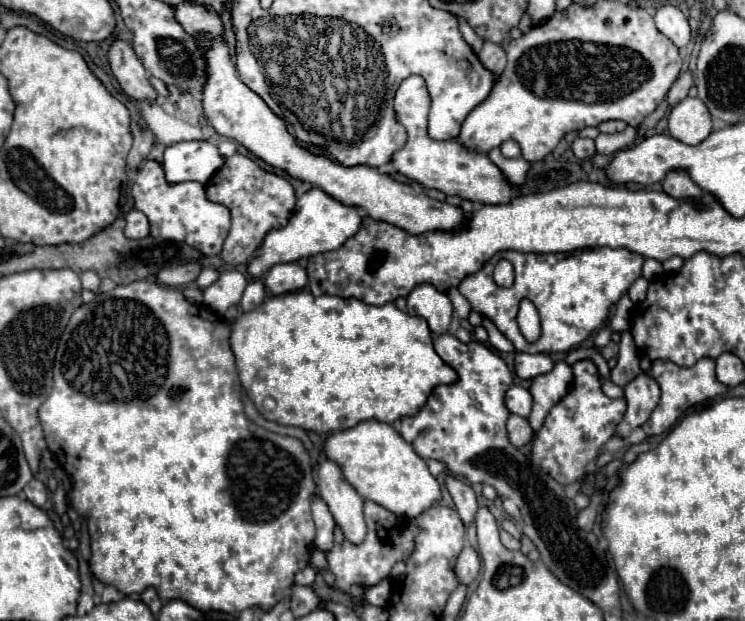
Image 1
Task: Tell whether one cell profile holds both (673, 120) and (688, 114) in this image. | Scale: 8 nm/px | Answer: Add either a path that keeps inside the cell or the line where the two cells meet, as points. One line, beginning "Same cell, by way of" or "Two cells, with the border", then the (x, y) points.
Same cell, by way of (680, 115)

